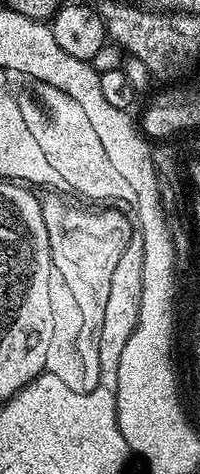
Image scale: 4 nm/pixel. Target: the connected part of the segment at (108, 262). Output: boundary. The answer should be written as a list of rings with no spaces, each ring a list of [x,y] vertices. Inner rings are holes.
[[[56,195],[43,196],[40,199],[42,221],[50,237],[50,253],[56,254],[56,263],[60,263],[60,271],[64,271],[68,287],[72,287],[76,303],[80,303],[84,310],[86,337],[82,358],[85,389],[97,386],[99,329],[106,310],[106,301],[109,300],[110,280],[113,279],[118,259],[125,252],[133,233],[125,212],[119,209],[106,210],[110,211],[87,211],[84,207],[71,207],[66,200],[59,199]]]

